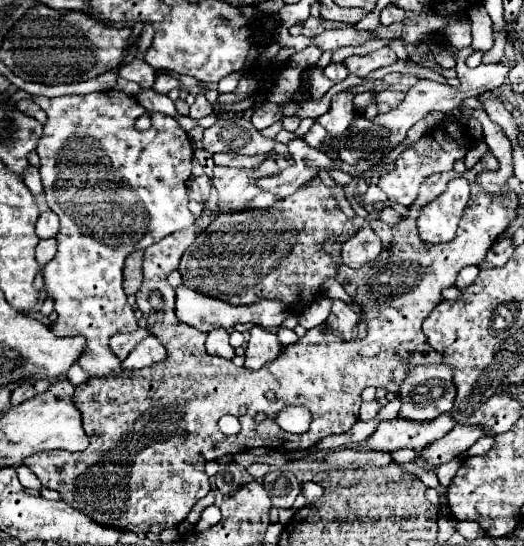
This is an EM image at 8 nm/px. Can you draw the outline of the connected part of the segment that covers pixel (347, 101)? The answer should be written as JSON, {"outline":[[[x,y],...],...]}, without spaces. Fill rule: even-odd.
{"outline":[[[341,91],[333,97],[331,101],[331,109],[321,115],[317,121],[327,129],[327,133],[331,137],[339,137],[345,133],[345,129],[351,125],[351,121],[355,119],[355,109],[353,109],[353,95],[347,91]]]}

